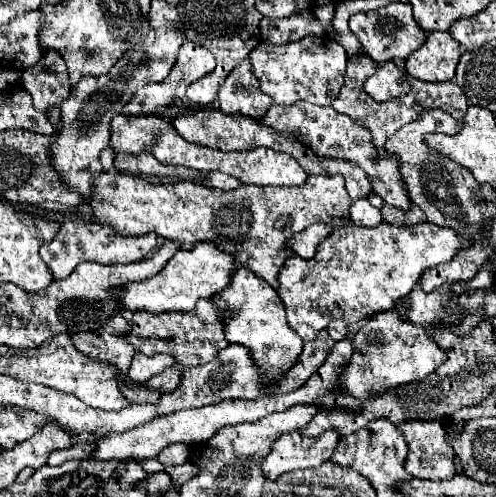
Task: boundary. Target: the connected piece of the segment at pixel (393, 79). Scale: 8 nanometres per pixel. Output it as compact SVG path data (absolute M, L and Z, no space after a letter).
M392 60L384 62L366 82L364 92L374 98L376 102L386 102L398 96L404 96L410 92L410 82L406 80L402 72L402 64L396 64Z

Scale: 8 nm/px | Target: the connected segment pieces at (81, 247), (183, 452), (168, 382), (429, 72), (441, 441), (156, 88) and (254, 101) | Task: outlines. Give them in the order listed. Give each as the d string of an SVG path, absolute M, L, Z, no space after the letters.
M70 218L70 220L66 220L62 224L62 230L58 232L58 236L50 244L42 246L40 258L44 260L44 264L54 274L54 280L62 280L66 276L70 276L72 270L84 260L98 262L98 264L130 264L130 262L138 262L138 260L142 260L144 256L148 256L156 248L156 242L158 242L156 234L120 236L108 224Z
M170 444L158 454L158 460L166 466L176 466L176 464L184 464L188 460L188 454L190 448L186 444Z
M172 364L172 366L168 366L164 372L156 374L154 378L146 380L146 382L140 384L140 386L158 390L160 394L168 394L168 392L174 392L174 390L180 386L182 372L184 372L184 366L180 366L180 364Z
M434 32L406 58L406 72L418 80L446 82L454 78L460 56L460 46L448 32Z
M438 420L396 424L408 446L406 472L414 478L450 478L454 470L454 452L446 442L446 434Z
M186 42L186 44L182 44L178 62L174 64L174 70L170 72L170 76L168 76L166 80L158 82L158 84L142 86L142 88L134 94L134 98L132 98L130 102L126 102L126 106L122 108L122 114L124 114L124 116L148 116L148 114L158 114L158 112L164 110L166 106L172 106L172 104L176 104L178 100L182 100L186 88L188 88L192 82L200 80L202 76L210 74L210 72L214 70L214 66L216 66L216 60L214 60L214 56L212 56L210 50L206 50L204 46L200 46L200 44L196 44L196 42Z
M250 60L236 66L218 90L218 108L226 114L262 118L270 106L272 100L260 92L260 84L250 70Z

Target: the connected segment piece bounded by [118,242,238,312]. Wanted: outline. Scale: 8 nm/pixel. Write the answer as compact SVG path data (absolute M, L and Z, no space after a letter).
M198 242L198 246L190 252L178 250L174 258L160 270L160 274L146 278L142 282L130 282L118 290L124 300L124 310L148 310L148 312L166 312L166 310L194 310L194 304L200 298L212 298L222 292L238 264L232 254L222 252L214 242Z

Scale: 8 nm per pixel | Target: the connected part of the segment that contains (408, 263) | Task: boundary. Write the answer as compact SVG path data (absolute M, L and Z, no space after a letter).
M382 222L376 230L348 224L332 230L330 238L318 246L316 258L302 260L290 256L278 274L280 286L276 292L286 308L288 324L304 340L314 340L332 320L356 324L394 308L396 300L414 288L426 268L452 260L452 256L468 244L468 240L450 228L430 226L428 222L404 228Z

